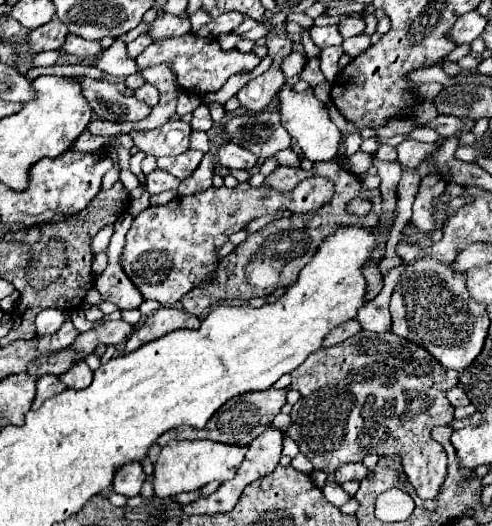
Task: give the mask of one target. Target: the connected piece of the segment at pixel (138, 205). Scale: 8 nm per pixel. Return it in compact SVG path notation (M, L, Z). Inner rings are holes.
M142 183L140 186L143 189L143 194L140 198L130 203L130 207L128 210L128 213L133 217L136 217L142 210L150 206L150 194L147 191L146 184Z

